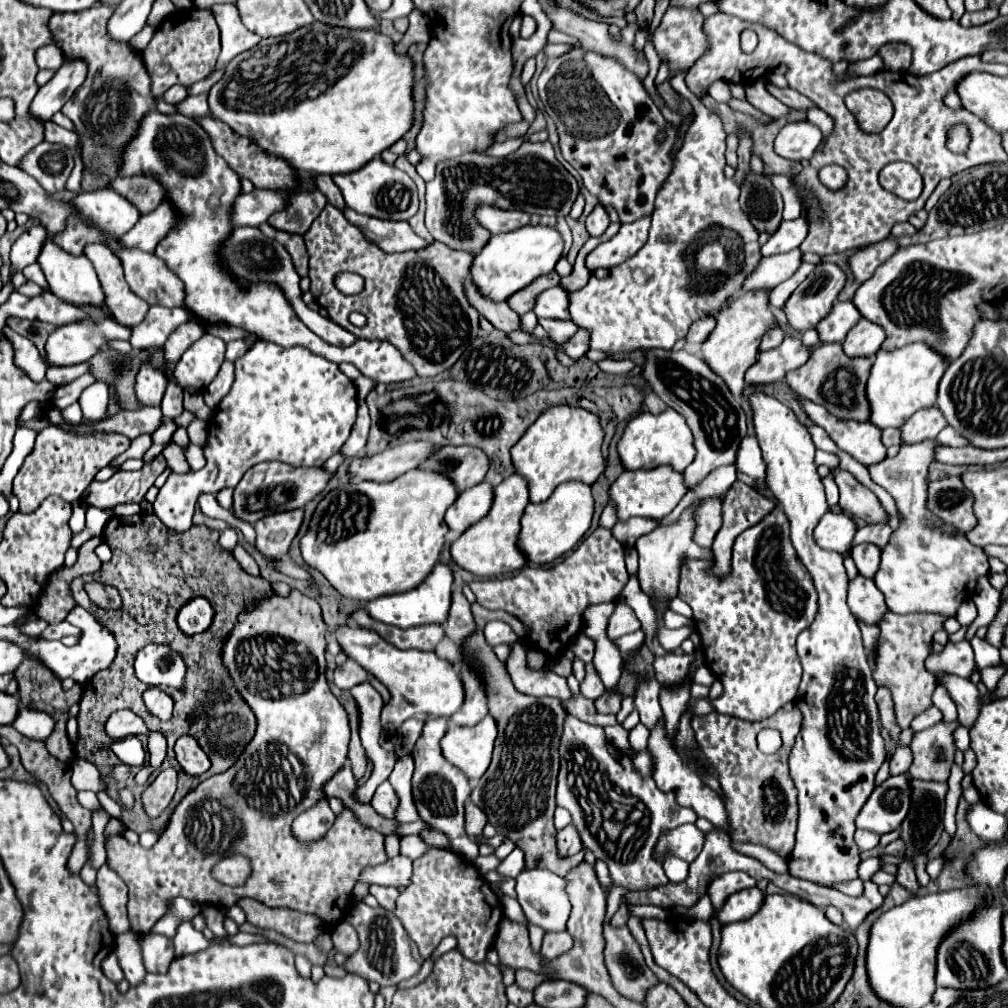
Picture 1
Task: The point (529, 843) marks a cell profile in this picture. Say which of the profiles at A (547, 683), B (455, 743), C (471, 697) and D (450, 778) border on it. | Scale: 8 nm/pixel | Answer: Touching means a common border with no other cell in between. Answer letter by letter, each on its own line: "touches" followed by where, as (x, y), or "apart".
A: touches (528, 694)
B: touches (493, 747)
C: touches (479, 682)
D: touches (470, 792)

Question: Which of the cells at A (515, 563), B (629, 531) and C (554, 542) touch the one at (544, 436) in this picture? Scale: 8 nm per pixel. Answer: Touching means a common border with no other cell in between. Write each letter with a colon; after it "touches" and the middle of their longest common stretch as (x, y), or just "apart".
A: touches (526, 483)
B: apart
C: touches (557, 487)

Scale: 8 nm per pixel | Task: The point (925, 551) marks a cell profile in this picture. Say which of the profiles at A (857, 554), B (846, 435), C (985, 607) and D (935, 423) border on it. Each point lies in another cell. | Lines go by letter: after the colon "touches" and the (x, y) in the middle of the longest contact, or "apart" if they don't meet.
A: touches (878, 564)
B: touches (877, 461)
C: touches (975, 584)
D: touches (919, 442)

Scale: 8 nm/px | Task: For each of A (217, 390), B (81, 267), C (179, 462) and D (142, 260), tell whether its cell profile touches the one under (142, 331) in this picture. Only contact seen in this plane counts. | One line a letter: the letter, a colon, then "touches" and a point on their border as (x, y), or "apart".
A: apart
B: apart
C: apart
D: touches (168, 306)

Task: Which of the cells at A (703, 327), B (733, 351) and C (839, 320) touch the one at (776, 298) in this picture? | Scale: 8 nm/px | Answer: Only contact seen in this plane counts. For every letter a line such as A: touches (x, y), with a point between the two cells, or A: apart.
A: apart
B: touches (771, 310)
C: apart

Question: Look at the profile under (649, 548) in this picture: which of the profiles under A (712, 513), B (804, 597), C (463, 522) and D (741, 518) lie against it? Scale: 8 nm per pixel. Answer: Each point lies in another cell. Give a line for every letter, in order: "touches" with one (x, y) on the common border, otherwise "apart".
A: touches (694, 529)
B: touches (681, 571)
C: apart
D: touches (714, 555)

